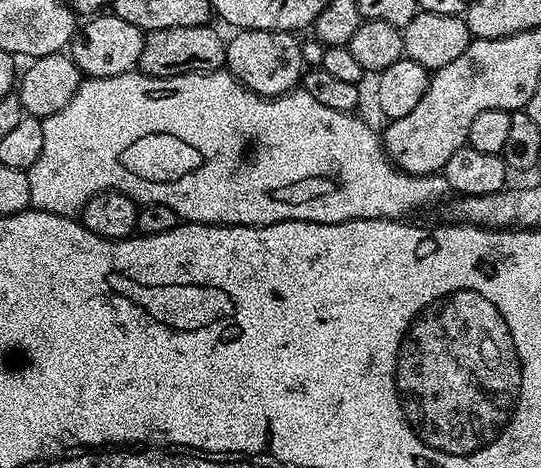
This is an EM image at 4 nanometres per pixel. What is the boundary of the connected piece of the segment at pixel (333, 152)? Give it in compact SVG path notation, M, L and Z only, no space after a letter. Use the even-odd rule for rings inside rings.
M136 69L126 71L117 77L101 77L93 79L90 77L84 78L83 84L77 89L77 93L73 97L73 101L69 101L69 105L65 105L65 109L61 109L61 113L53 113L49 118L43 120L43 128L45 129L45 145L41 149L41 157L37 157L35 164L27 171L29 177L29 193L31 194L31 207L36 211L48 211L49 213L57 213L68 217L74 216L76 213L82 212L83 206L89 201L89 197L93 197L99 191L120 191L125 193L131 199L135 200L136 204L156 203L157 205L169 205L169 209L173 209L173 213L177 213L180 220L188 223L222 223L224 225L245 225L246 227L264 227L270 223L280 223L281 221L289 221L290 219L304 219L310 223L340 223L341 221L353 221L354 219L394 219L407 217L410 211L415 211L418 207L427 207L430 203L435 203L443 194L448 194L449 188L442 174L434 173L432 175L408 175L405 171L400 171L394 163L391 162L383 145L380 132L374 131L369 124L363 119L358 119L358 114L346 111L345 113L337 113L337 109L325 109L325 105L321 105L313 97L309 97L309 93L305 93L302 89L287 92L286 95L277 95L268 97L266 95L258 95L243 86L230 71L220 69L218 71L205 71L203 73L193 73L192 75L178 75L177 77L169 77L168 79L154 79L152 75L145 75L142 71Z

